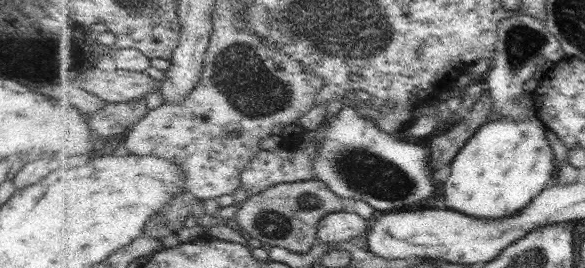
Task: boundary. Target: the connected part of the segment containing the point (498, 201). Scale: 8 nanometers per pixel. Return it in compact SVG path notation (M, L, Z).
M538 117L530 120L515 121L503 118L487 122L475 137L461 150L452 163L450 179L445 182L447 208L455 211L467 211L467 215L487 221L503 221L505 217L517 216L531 205L533 197L541 193L545 183L555 171L555 155L547 141L544 123Z

